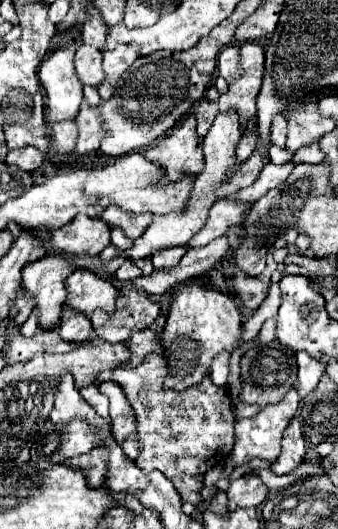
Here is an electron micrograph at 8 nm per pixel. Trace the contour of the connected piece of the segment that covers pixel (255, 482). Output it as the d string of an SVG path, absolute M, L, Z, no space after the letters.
M258 475L240 477L230 483L228 487L228 509L234 511L236 507L258 507L266 497L270 489L260 481Z

